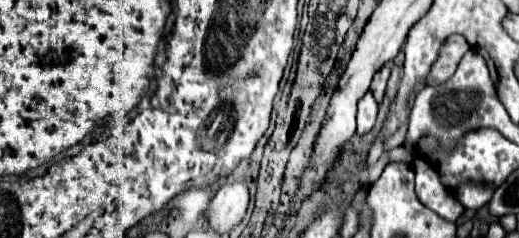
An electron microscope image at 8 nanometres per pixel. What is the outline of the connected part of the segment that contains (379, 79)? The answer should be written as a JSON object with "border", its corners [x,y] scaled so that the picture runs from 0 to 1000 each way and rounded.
{"border":[[[744,269],[740,286],[732,286],[724,311],[721,311],[721,336],[717,336],[717,395],[728,429],[736,429],[736,403],[740,403],[740,378],[744,378],[744,345],[748,345],[748,319],[751,319],[751,269]]]}

